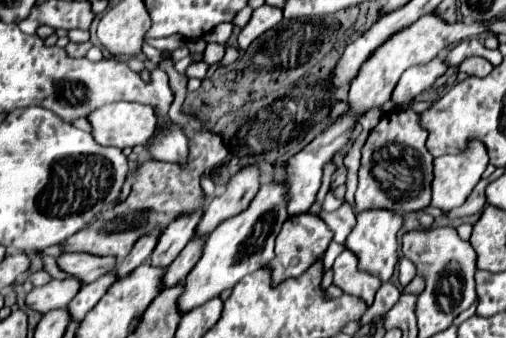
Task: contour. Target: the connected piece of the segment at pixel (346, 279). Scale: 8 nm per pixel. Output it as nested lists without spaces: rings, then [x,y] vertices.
[[[344,251],[340,253],[340,257],[336,257],[334,261],[334,283],[350,295],[358,295],[362,297],[368,305],[372,305],[376,291],[380,289],[380,279],[376,279],[376,275],[364,275],[364,271],[360,271],[358,263],[356,263],[356,255],[352,255],[352,251]]]

